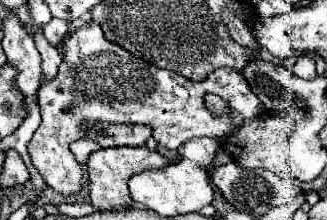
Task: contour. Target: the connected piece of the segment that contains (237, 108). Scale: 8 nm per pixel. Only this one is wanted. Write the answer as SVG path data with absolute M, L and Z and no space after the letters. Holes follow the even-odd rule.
M95 21L67 37L65 59L59 65L59 73L39 87L37 99L43 121L29 141L29 155L45 183L63 195L73 195L81 189L83 169L69 151L69 143L85 137L79 129L79 121L83 119L105 123L145 123L153 127L153 137L159 145L177 149L193 137L225 139L233 127L239 127L245 119L259 117L265 111L241 71L221 67L201 83L187 81L183 75L153 67L123 47L107 41ZM205 93L215 93L227 101L231 113L213 117L203 105Z

